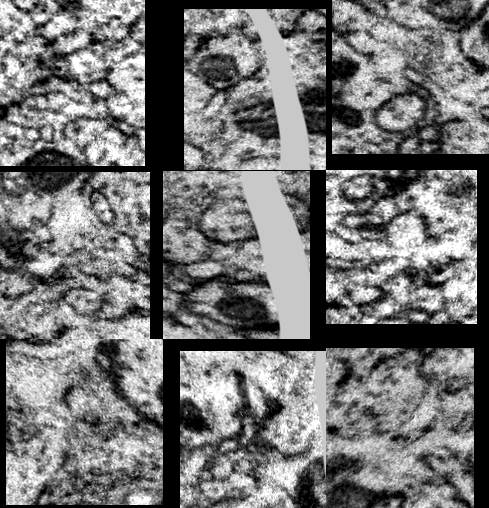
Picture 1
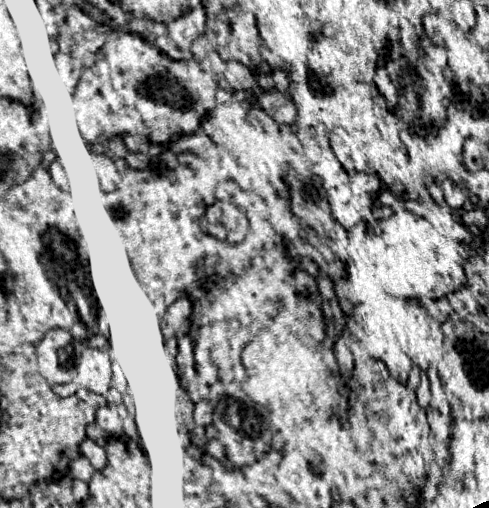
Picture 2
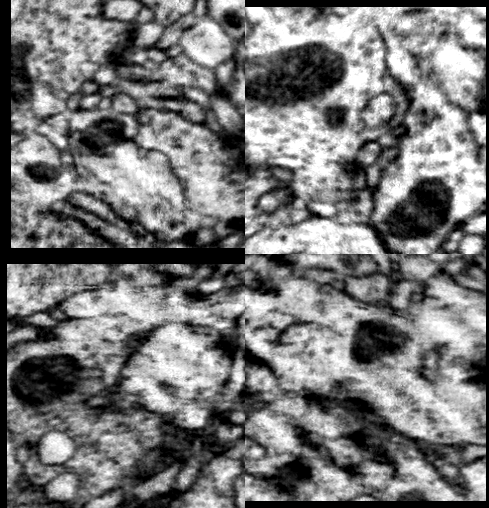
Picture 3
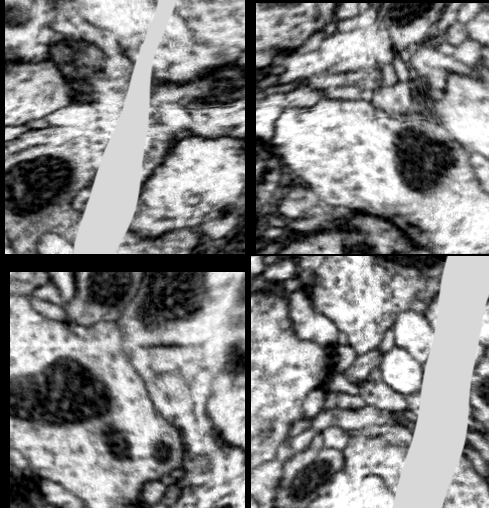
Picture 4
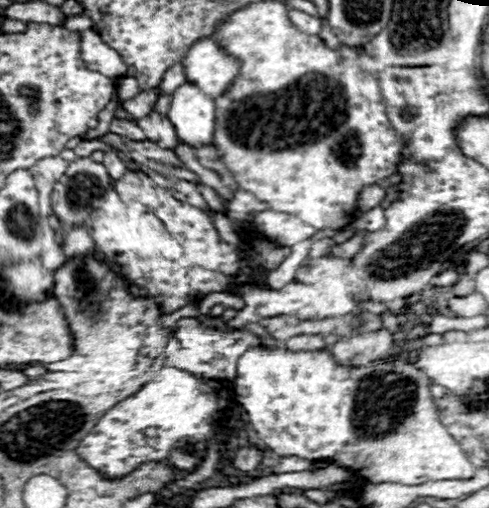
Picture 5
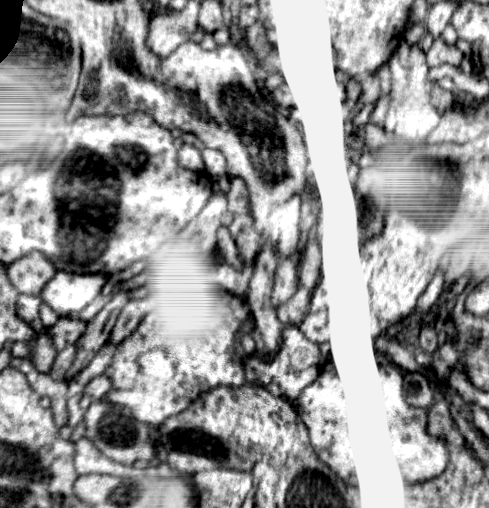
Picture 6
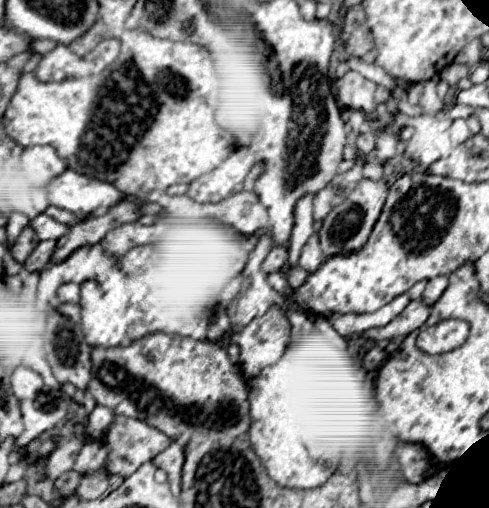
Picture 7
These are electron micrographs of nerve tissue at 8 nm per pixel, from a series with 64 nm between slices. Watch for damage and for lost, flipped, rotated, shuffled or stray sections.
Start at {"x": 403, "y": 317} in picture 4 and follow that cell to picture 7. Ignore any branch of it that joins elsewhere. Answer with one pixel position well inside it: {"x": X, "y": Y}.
{"x": 40, "y": 164}

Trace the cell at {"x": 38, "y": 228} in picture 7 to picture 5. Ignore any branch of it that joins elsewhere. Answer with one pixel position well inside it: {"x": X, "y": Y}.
{"x": 157, "y": 128}

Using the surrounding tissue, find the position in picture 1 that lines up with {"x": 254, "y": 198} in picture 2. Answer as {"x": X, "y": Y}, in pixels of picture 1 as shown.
{"x": 249, "y": 255}

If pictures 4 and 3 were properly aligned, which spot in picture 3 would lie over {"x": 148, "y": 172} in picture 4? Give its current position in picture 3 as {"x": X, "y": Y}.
{"x": 120, "y": 359}

